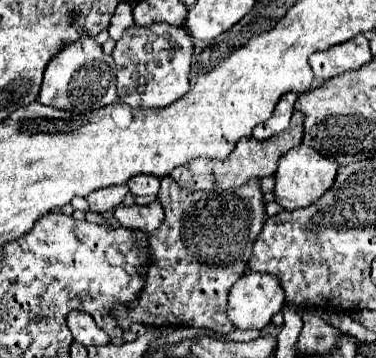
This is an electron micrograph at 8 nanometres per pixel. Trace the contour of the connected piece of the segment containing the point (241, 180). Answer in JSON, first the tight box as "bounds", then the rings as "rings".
{"bounds":[171,111,303,191],"rings":[[[299,111],[293,113],[291,117],[291,127],[287,131],[283,131],[283,135],[275,135],[275,139],[265,139],[265,141],[257,141],[255,137],[243,137],[239,139],[235,151],[223,159],[223,161],[213,161],[213,159],[195,159],[179,169],[175,169],[171,173],[171,177],[189,191],[195,189],[203,189],[203,191],[223,191],[223,189],[231,189],[231,187],[243,187],[247,185],[251,179],[263,179],[275,173],[277,169],[277,161],[283,153],[287,153],[289,149],[297,147],[303,139],[303,115]]]}

